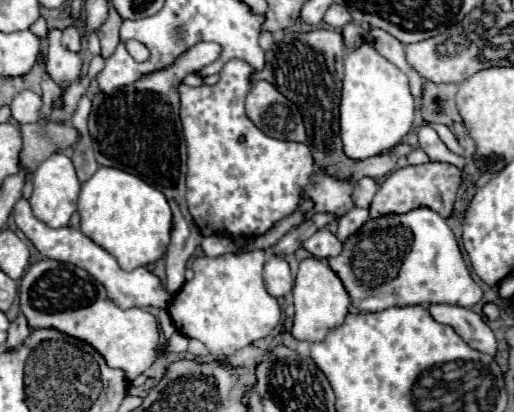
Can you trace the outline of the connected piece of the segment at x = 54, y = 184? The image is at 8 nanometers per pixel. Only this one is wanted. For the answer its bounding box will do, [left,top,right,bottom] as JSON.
[30,153,80,227]

